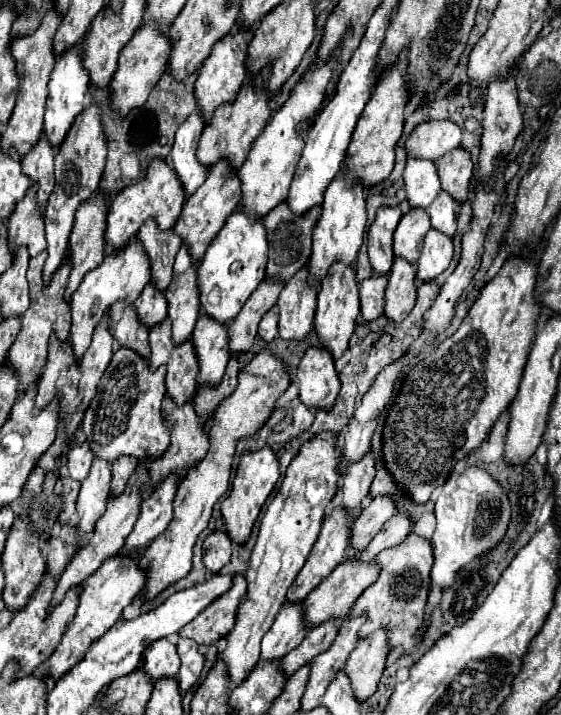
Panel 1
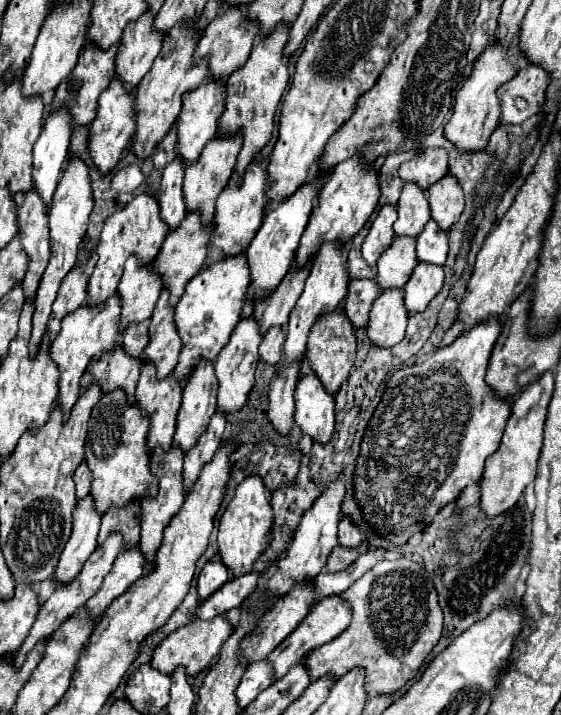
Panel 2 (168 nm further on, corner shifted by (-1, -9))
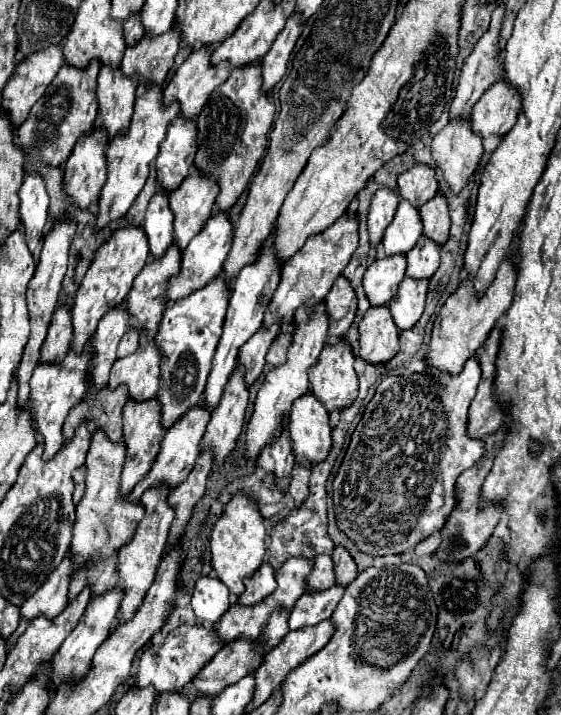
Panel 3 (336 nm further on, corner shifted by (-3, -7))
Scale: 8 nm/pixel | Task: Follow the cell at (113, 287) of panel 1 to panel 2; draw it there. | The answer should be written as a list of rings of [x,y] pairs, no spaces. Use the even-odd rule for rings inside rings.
[[[113,295],[105,303],[97,305],[95,309],[87,309],[85,305],[79,307],[79,311],[69,313],[63,323],[57,339],[49,347],[49,355],[53,363],[59,367],[59,393],[57,393],[57,405],[63,411],[63,417],[71,413],[71,407],[79,399],[79,381],[83,377],[83,371],[87,371],[89,363],[93,359],[99,359],[107,349],[113,347],[117,333],[119,333],[119,297]]]

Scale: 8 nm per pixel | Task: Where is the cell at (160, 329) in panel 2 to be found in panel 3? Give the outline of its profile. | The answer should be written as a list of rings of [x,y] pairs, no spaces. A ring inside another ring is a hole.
[[[141,335],[139,349],[115,361],[109,377],[109,387],[125,383],[133,399],[153,399],[159,389],[161,361],[163,353],[155,345],[155,339],[147,339],[147,335]]]

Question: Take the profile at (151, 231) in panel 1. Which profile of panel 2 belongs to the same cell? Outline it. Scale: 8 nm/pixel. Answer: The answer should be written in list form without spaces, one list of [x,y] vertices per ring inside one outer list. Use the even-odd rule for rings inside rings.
[[[129,257],[125,263],[125,273],[117,287],[117,295],[121,299],[121,323],[119,323],[119,339],[115,347],[123,345],[123,331],[131,323],[141,323],[151,317],[153,307],[161,293],[161,277],[153,273],[151,265],[139,265],[135,257]]]

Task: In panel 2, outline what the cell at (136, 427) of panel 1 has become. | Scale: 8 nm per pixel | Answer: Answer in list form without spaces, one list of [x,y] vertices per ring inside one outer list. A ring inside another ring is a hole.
[[[123,391],[103,395],[93,407],[85,441],[85,461],[93,473],[89,495],[95,499],[95,511],[101,515],[105,515],[113,505],[123,507],[135,499],[157,493],[157,479],[151,475],[149,453],[145,449],[147,431],[147,417],[143,417],[137,405],[127,405]]]

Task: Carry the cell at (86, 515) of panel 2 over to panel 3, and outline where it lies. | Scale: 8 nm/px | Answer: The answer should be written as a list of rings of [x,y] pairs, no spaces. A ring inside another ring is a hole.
[[[67,553],[61,565],[39,587],[39,591],[21,605],[21,617],[31,619],[43,613],[45,617],[53,619],[57,613],[61,613],[61,609],[65,609],[69,601],[67,595],[69,595],[69,581],[73,571],[75,571],[73,553]]]

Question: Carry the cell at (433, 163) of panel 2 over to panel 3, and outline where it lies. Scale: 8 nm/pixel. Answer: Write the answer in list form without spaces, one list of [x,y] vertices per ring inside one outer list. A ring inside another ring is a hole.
[[[417,163],[397,179],[401,197],[411,201],[413,205],[421,207],[425,201],[435,197],[439,183],[437,183],[437,171],[429,167],[427,163]]]

